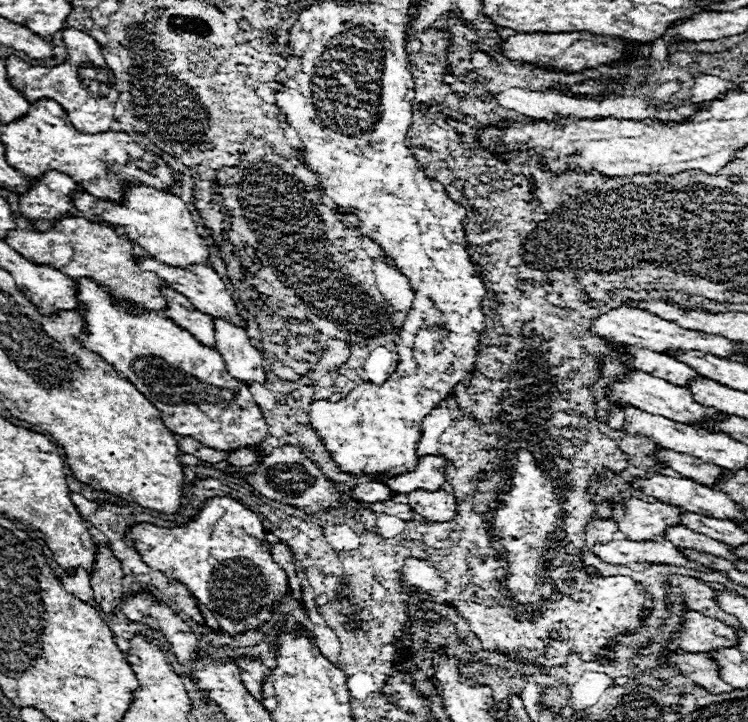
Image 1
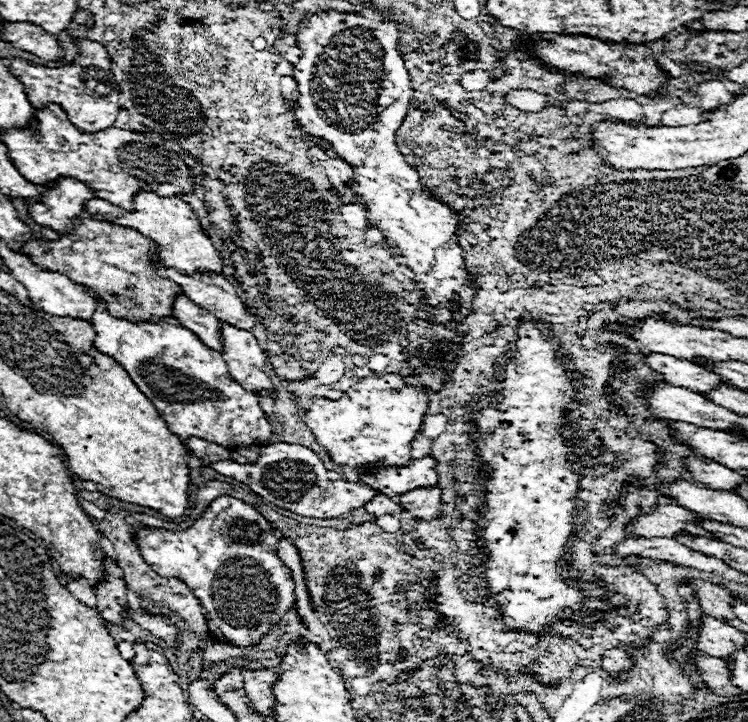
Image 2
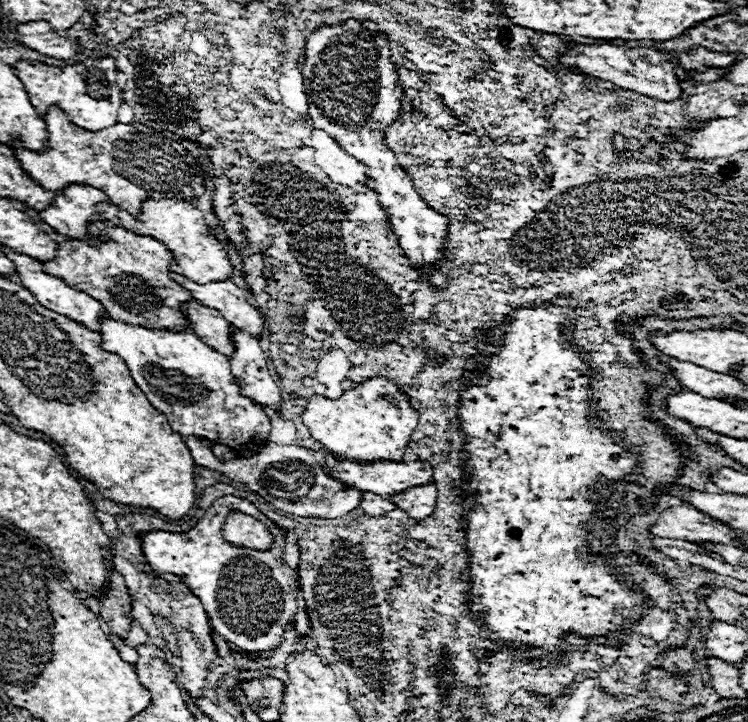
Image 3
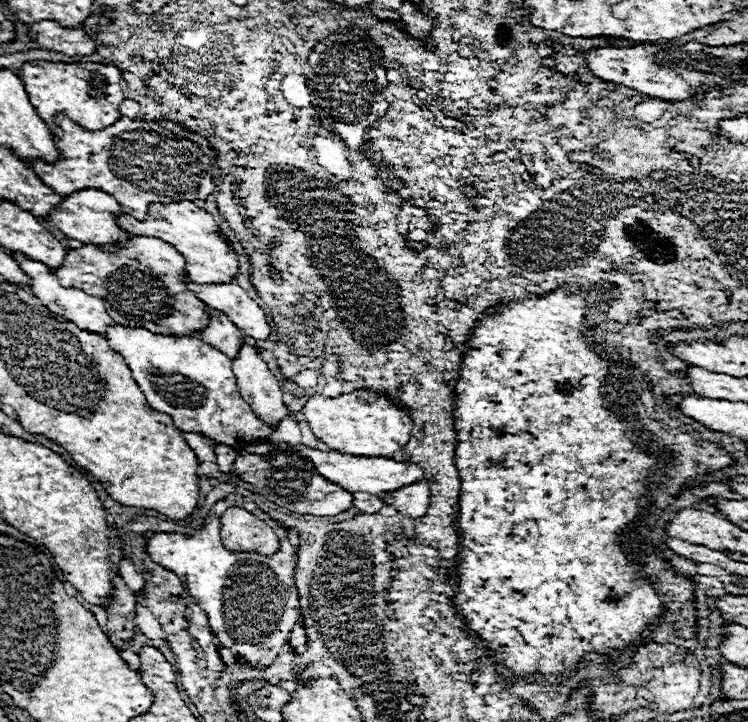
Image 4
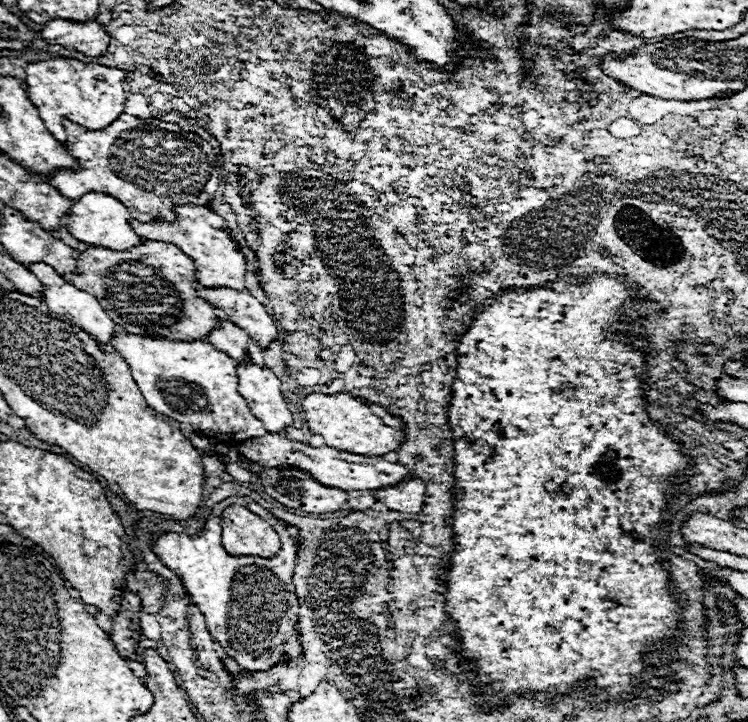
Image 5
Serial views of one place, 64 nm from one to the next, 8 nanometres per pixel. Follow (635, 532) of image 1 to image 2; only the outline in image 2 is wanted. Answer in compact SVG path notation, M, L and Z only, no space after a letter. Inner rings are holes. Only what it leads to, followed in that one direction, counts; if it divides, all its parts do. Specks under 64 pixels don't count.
M662 504L652 514L642 516L634 524L626 528L634 538L648 536L676 536L676 532L692 532L692 536L712 536L712 532L704 532L700 524L696 524L700 516L686 510L678 504Z

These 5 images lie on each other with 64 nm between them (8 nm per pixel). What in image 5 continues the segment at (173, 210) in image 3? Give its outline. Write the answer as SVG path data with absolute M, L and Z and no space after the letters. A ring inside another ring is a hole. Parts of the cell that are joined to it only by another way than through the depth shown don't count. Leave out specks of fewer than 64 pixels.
M178 206L176 208L176 220L174 222L138 222L132 220L132 228L138 236L144 236L148 240L164 240L170 244L176 244L184 254L188 254L194 260L194 266L198 270L198 284L208 288L236 288L238 292L246 290L246 258L240 252L240 246L234 242L234 238L228 234L226 220L214 214L208 208L202 206Z

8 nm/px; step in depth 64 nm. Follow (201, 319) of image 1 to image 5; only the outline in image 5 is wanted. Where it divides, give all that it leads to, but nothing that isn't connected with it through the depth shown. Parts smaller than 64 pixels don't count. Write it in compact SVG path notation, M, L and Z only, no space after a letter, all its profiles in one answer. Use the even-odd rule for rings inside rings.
M222 322L222 326L218 326L214 332L210 332L206 336L206 340L214 348L220 348L222 352L228 352L228 356L232 356L238 362L244 362L244 358L248 354L250 336L242 328L234 326L232 322Z

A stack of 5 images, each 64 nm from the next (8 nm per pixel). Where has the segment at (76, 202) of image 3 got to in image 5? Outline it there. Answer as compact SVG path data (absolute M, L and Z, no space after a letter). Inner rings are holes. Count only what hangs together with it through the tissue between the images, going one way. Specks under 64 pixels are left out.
M88 192L72 204L70 214L66 216L66 228L74 238L86 244L104 244L104 248L132 248L132 244L142 240L142 236L138 236L130 226L130 214L126 206L120 200L100 192Z

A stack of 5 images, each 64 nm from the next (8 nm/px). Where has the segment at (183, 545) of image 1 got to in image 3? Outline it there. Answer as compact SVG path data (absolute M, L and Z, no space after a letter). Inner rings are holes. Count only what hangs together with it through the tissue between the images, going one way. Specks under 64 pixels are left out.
M228 494L216 500L190 532L174 534L154 530L144 534L142 552L156 572L170 572L184 580L190 592L204 604L212 630L218 632L234 652L244 652L254 658L270 658L280 646L286 626L298 612L296 570L282 560L286 546L284 536L286 532L266 518L252 502ZM230 510L240 510L264 522L274 536L274 546L266 552L260 552L226 544L222 536L222 524Z

